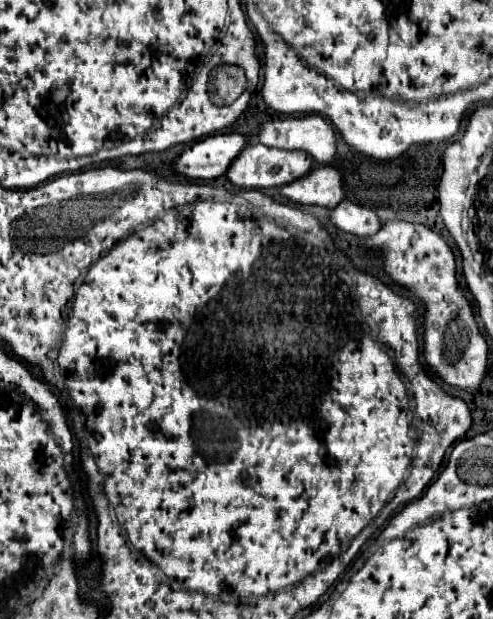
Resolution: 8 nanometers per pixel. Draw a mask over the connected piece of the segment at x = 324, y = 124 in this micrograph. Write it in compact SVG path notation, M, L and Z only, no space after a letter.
M307 114L301 118L289 116L283 120L265 122L259 130L259 140L269 148L305 150L319 164L331 164L337 158L333 124L319 114Z

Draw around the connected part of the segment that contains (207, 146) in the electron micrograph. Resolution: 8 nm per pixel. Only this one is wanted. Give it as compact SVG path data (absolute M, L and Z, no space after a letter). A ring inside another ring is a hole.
M231 132L217 134L189 146L175 162L175 170L189 178L215 180L227 172L233 160L241 154L241 150L249 144L249 138Z

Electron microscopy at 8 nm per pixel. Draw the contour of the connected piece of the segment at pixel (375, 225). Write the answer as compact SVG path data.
M343 200L333 210L331 222L343 232L349 232L355 236L371 236L381 228L381 220L371 208L349 202L349 200Z

